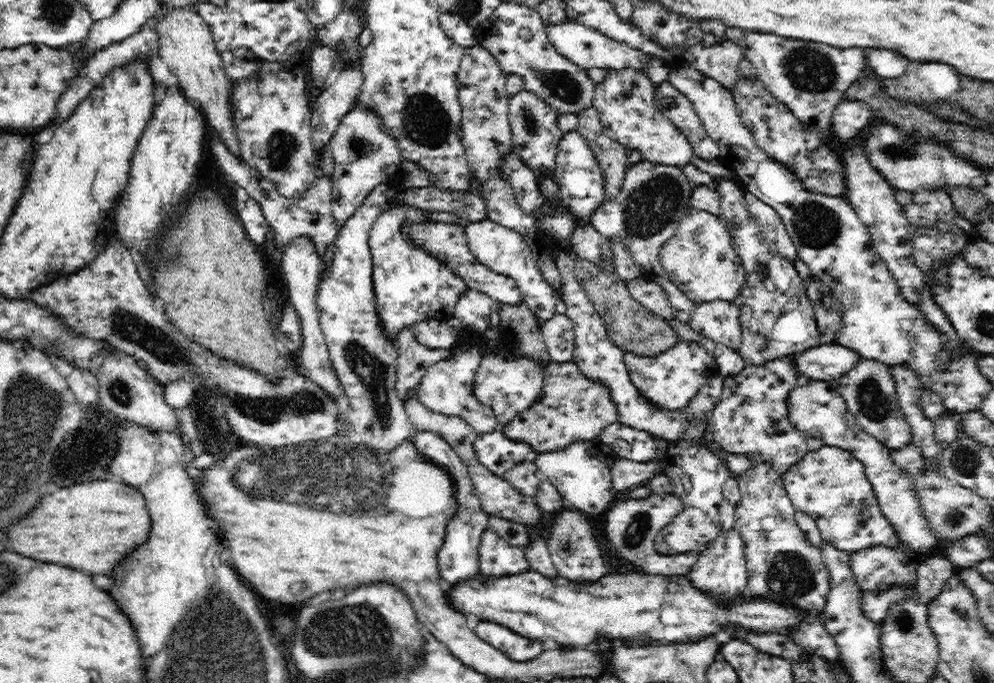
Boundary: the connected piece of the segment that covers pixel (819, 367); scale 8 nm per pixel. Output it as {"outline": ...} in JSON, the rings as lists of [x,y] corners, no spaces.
{"outline":[[[832,343],[791,355],[789,359],[804,379],[833,382],[853,370],[860,357],[855,350]]]}

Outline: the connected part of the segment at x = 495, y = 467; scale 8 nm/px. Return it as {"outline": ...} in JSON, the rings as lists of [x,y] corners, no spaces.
{"outline":[[[495,430],[480,433],[474,447],[479,461],[500,477],[518,462],[531,459],[534,454],[530,443],[508,439],[503,431]]]}

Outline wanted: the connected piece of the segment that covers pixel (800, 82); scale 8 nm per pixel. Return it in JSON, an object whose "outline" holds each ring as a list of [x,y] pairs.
{"outline":[[[727,28],[724,40],[736,43],[757,70],[757,77],[776,100],[783,102],[821,140],[830,144],[836,139],[832,116],[836,106],[846,99],[846,92],[856,78],[869,72],[867,56],[860,48],[832,48],[820,42],[800,42],[776,34],[750,34]]]}

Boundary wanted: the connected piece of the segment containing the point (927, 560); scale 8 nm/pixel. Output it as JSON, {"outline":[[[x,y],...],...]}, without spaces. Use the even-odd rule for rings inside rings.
{"outline":[[[927,556],[921,558],[916,572],[918,601],[922,604],[932,602],[942,592],[942,586],[958,573],[958,567],[947,558]]]}

